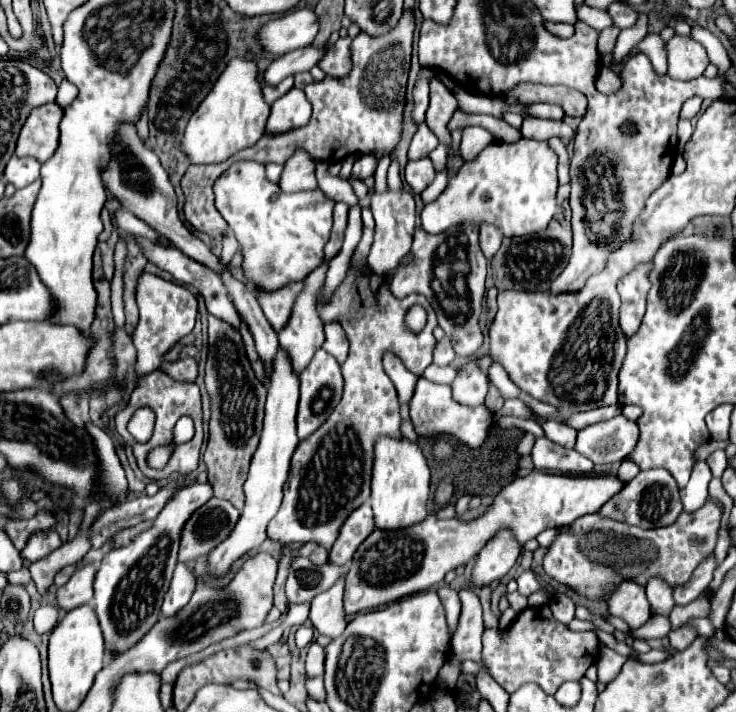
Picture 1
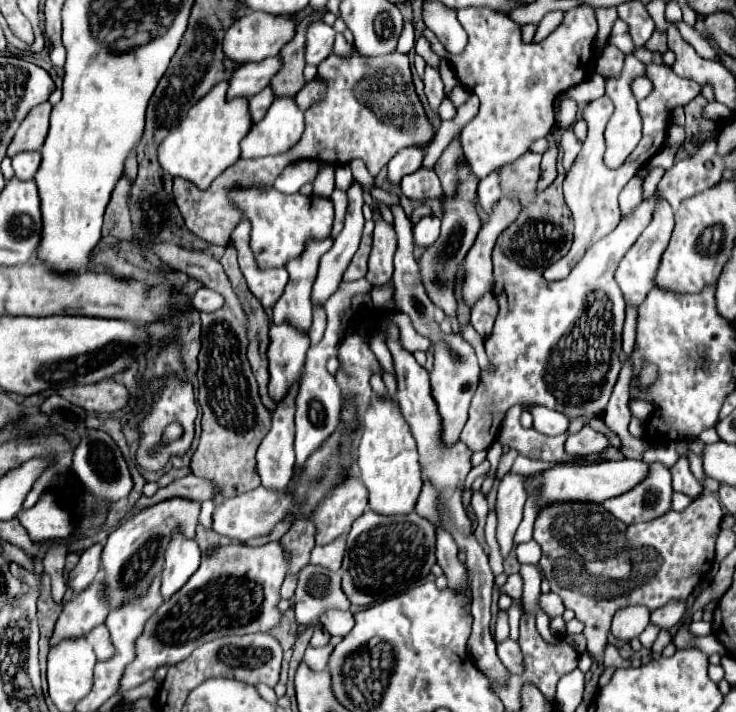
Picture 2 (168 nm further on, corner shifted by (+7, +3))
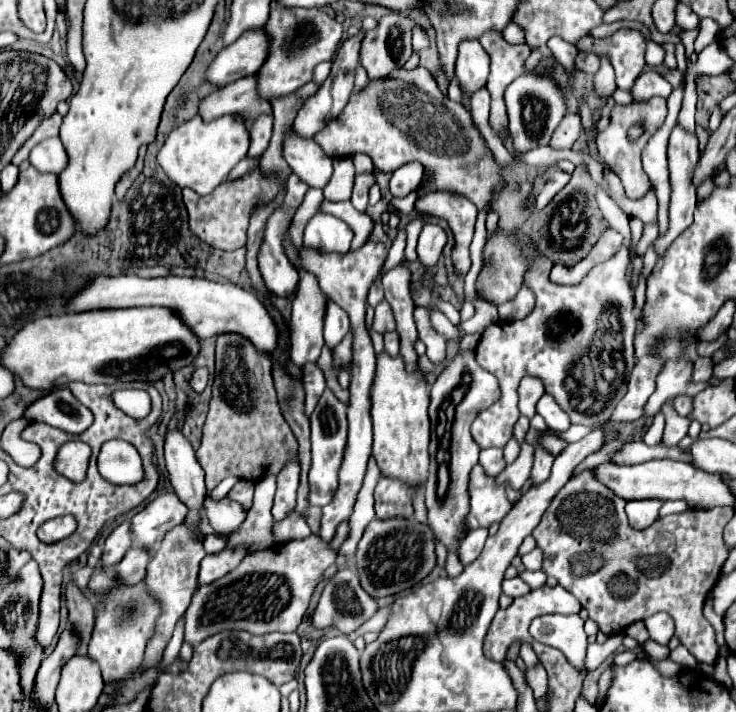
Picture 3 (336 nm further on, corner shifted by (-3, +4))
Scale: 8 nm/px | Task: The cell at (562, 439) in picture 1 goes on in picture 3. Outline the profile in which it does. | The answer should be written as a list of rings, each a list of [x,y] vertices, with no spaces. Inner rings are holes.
[[[551,394],[541,396],[541,400],[537,402],[537,414],[543,416],[543,420],[547,422],[547,428],[553,432],[565,432],[571,426],[569,416],[561,410],[561,406],[555,402]]]

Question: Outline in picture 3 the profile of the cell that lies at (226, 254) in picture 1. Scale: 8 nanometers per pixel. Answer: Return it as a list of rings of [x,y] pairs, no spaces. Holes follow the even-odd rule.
[[[137,274],[97,276],[87,288],[83,288],[77,296],[73,296],[73,300],[67,306],[67,312],[83,312],[83,310],[95,310],[95,308],[135,308],[135,306],[165,306],[165,308],[177,310],[179,316],[187,322],[187,326],[199,338],[215,338],[225,332],[233,332],[233,334],[239,334],[251,340],[251,344],[255,344],[259,352],[273,354],[277,348],[279,330],[277,330],[275,320],[267,312],[263,300],[253,290],[243,290],[241,286],[231,284],[231,282],[221,284],[221,282],[211,282],[207,278],[183,278],[183,276],[165,276],[165,278],[141,278]]]

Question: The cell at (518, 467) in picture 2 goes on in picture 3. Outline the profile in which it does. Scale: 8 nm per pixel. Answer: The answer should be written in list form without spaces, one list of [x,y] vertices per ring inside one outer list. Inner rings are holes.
[[[631,441],[626,443],[621,450],[615,452],[612,460],[613,463],[619,465],[634,465],[647,462],[647,460],[655,460],[655,458],[669,458],[669,460],[691,462],[689,456],[691,456],[691,454],[685,452],[685,450],[681,450],[679,446],[665,448],[663,444],[647,446],[643,441]]]

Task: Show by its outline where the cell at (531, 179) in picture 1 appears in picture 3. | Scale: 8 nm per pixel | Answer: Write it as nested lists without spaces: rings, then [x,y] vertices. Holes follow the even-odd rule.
[[[425,224],[423,226],[423,230],[419,234],[417,254],[419,254],[421,264],[427,270],[431,270],[437,264],[445,242],[447,242],[447,236],[445,236],[445,232],[443,232],[441,226],[437,226],[437,224]]]

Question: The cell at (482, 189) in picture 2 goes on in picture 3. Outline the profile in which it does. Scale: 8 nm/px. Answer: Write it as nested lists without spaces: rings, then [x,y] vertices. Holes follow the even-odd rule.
[[[523,74],[519,80],[513,80],[507,86],[505,92],[505,104],[507,104],[507,116],[509,116],[509,130],[515,142],[515,148],[525,152],[543,144],[549,144],[551,134],[559,126],[563,114],[565,114],[565,90],[549,76],[535,76]]]

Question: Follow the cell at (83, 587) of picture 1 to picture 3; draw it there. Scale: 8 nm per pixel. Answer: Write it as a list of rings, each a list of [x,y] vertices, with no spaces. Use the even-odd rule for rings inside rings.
[[[121,522],[105,540],[103,546],[103,566],[115,566],[125,556],[125,552],[131,548],[131,522]]]

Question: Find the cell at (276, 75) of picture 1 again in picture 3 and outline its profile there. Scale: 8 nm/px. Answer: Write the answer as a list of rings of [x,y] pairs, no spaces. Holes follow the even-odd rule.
[[[255,76],[241,78],[233,84],[227,84],[225,88],[215,90],[211,96],[203,98],[199,104],[199,116],[205,122],[211,122],[223,114],[235,114],[241,112],[249,120],[261,116],[261,114],[271,114],[271,106],[265,104],[259,94],[257,94],[257,82]]]

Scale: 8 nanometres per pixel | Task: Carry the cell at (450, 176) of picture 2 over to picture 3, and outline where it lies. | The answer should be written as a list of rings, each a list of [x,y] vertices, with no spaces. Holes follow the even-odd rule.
[[[623,246],[613,258],[597,264],[587,274],[587,278],[577,286],[553,284],[549,280],[549,270],[551,270],[549,262],[551,260],[547,258],[535,256],[535,260],[531,260],[531,270],[525,276],[525,284],[533,288],[537,296],[537,304],[533,312],[527,318],[517,322],[507,322],[503,326],[501,322],[497,322],[487,326],[475,350],[477,364],[483,370],[495,374],[503,390],[503,398],[499,398],[487,410],[479,412],[479,416],[471,424],[471,434],[481,448],[489,448],[489,446],[503,448],[513,436],[513,426],[519,420],[517,386],[523,376],[539,376],[545,382],[545,392],[553,394],[557,404],[569,414],[571,424],[583,424],[595,430],[603,430],[603,424],[611,420],[611,412],[615,410],[615,404],[627,392],[627,380],[633,368],[633,336],[637,328],[637,318],[633,314],[633,292],[625,280],[625,270],[629,264],[627,248]]]

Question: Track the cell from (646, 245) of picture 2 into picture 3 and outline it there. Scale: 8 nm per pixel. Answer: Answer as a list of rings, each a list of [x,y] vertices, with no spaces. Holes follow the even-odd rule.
[[[677,124],[677,126],[671,130],[671,136],[669,136],[667,156],[669,156],[669,172],[671,172],[669,230],[667,230],[665,236],[661,236],[659,240],[653,242],[657,256],[663,256],[663,252],[669,248],[669,244],[671,244],[671,242],[691,224],[691,220],[693,220],[693,212],[695,212],[695,206],[697,206],[697,196],[695,196],[695,186],[693,186],[691,178],[693,178],[695,164],[697,164],[697,160],[699,160],[699,140],[697,140],[697,134],[695,134],[695,132],[687,132],[683,126]]]

